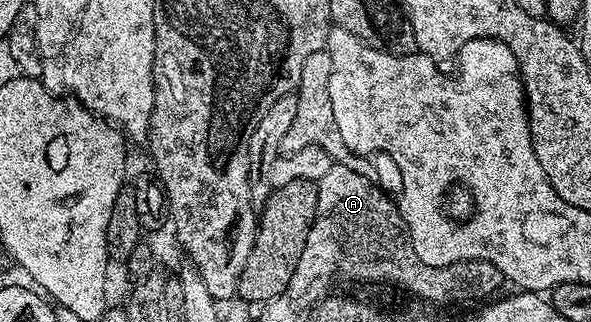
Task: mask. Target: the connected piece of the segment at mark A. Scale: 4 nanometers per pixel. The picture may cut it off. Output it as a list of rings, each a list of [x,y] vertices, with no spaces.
[[[333,164],[330,172],[320,178],[316,219],[310,228],[310,236],[306,236],[306,248],[302,248],[302,256],[298,256],[298,268],[288,285],[287,295],[295,303],[319,302],[333,289],[332,281],[336,274],[341,274],[344,278],[362,278],[366,282],[384,282],[387,278],[393,278],[404,286],[413,286],[426,301],[437,302],[440,306],[452,306],[455,302],[479,303],[501,293],[500,285],[505,285],[506,280],[502,272],[498,272],[498,268],[494,268],[494,264],[489,262],[466,260],[449,266],[422,266],[418,256],[412,252],[408,226],[404,223],[399,205],[393,199],[391,202],[372,180],[369,175],[359,174],[354,172],[354,168],[339,164]]]

